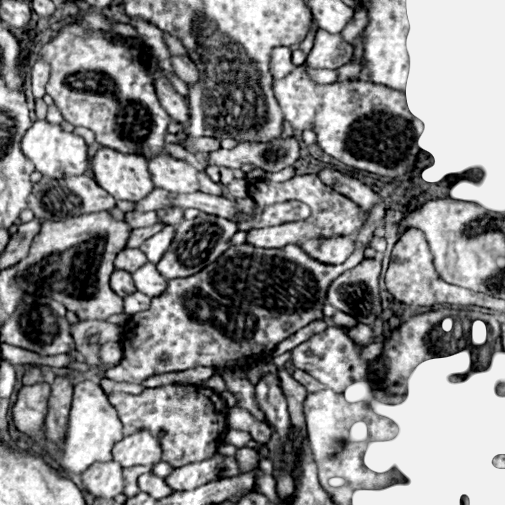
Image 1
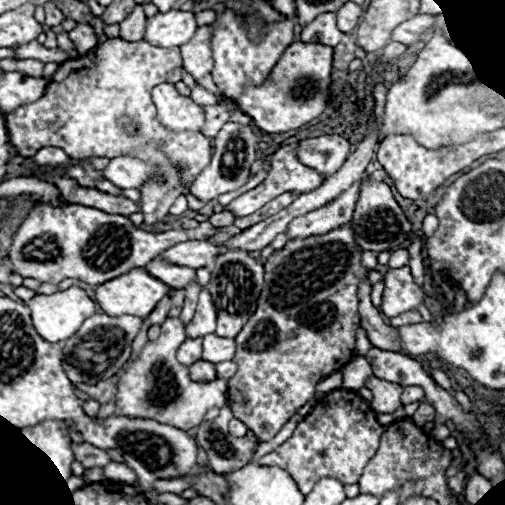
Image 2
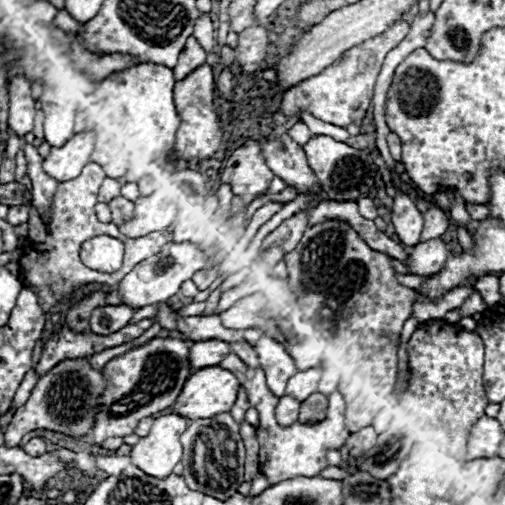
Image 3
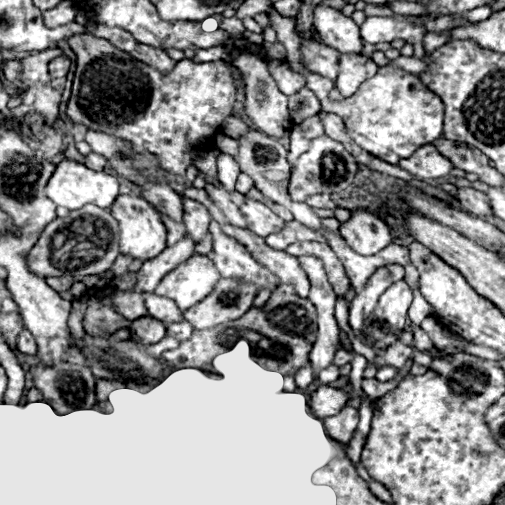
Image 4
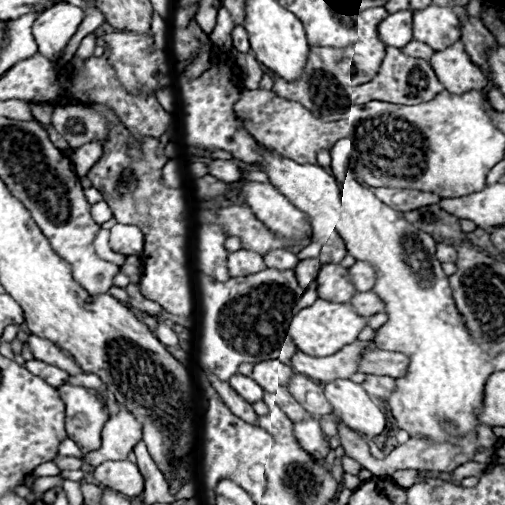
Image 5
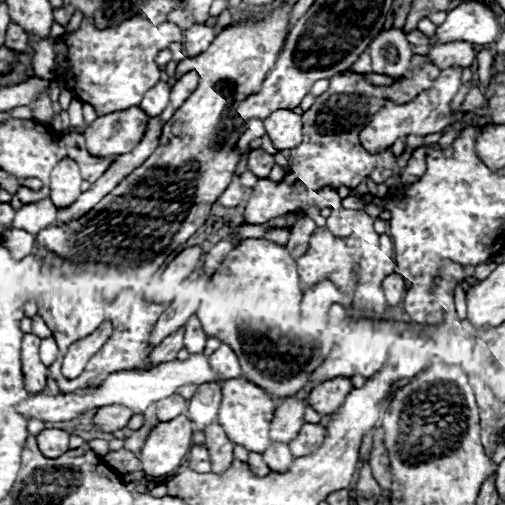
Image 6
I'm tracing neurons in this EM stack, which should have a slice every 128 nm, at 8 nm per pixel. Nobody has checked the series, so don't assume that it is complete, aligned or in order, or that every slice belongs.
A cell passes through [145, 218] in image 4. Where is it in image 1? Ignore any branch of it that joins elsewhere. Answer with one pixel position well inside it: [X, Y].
[126, 178]

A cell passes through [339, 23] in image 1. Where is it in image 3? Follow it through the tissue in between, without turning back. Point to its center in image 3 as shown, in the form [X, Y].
[64, 163]

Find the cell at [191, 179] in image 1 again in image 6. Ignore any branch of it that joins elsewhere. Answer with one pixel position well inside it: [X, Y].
[330, 256]

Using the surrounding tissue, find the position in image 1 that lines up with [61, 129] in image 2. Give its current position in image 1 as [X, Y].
[176, 8]

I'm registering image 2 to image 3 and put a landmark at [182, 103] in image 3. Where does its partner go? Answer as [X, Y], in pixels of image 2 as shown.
[286, 65]

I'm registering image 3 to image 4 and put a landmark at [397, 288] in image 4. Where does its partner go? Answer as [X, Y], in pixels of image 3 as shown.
[309, 145]

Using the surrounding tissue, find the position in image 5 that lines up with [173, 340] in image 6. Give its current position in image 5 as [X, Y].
[242, 416]

